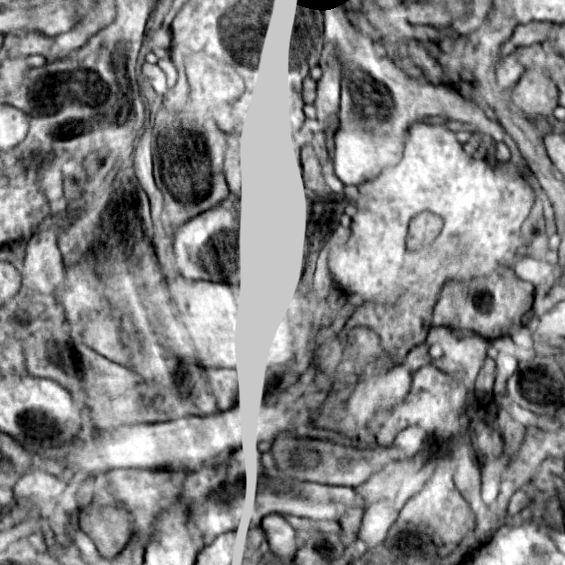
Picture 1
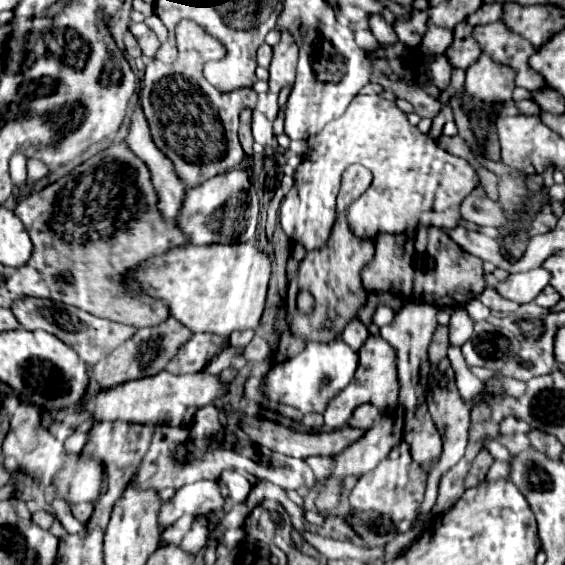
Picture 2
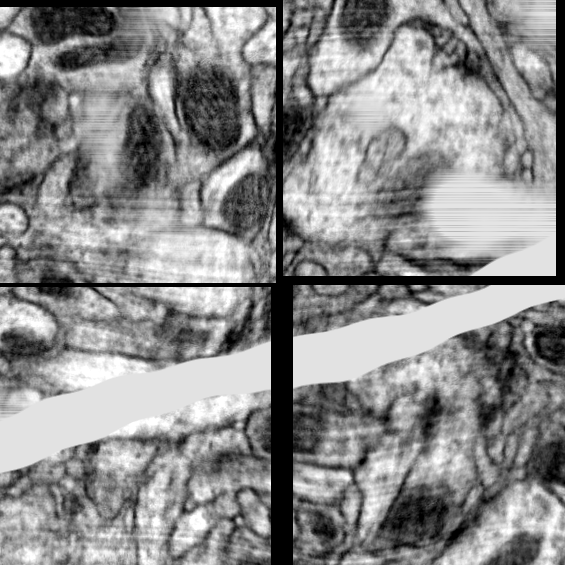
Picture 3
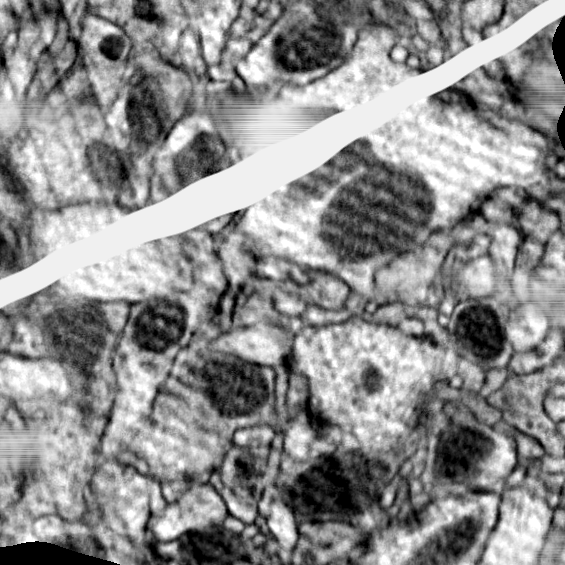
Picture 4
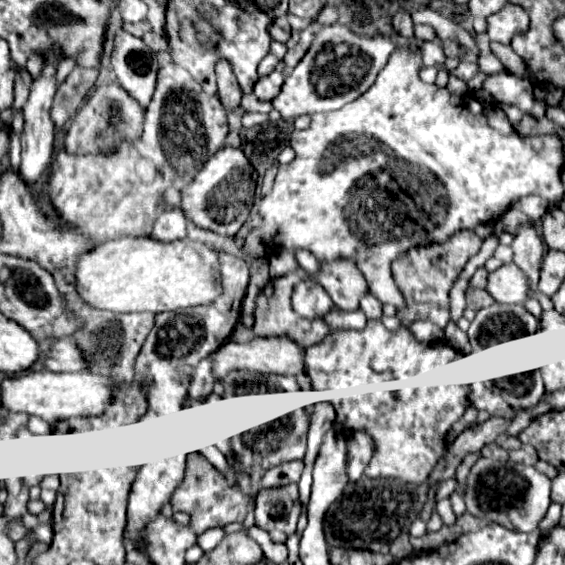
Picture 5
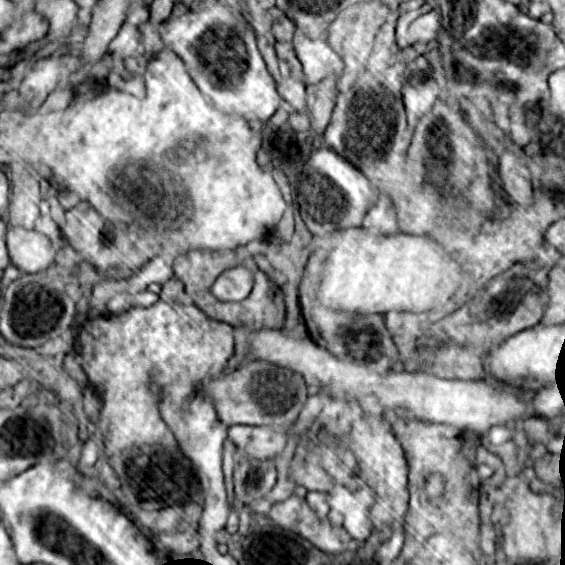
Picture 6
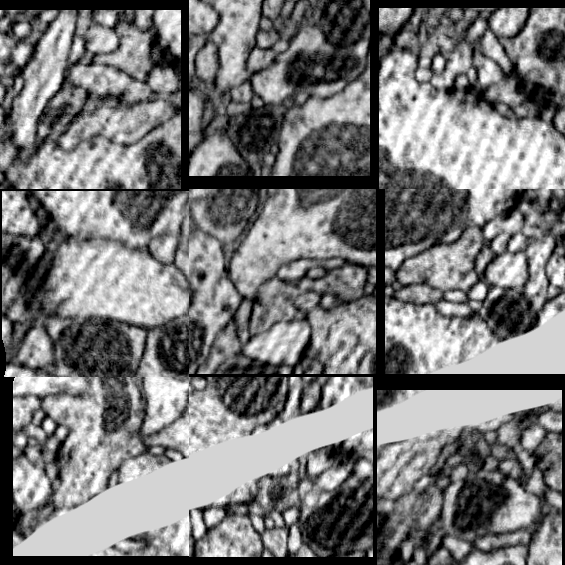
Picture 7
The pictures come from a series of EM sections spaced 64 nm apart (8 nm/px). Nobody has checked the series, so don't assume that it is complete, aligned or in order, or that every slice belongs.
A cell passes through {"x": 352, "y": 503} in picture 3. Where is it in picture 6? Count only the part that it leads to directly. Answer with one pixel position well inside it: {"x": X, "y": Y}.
{"x": 227, "y": 463}

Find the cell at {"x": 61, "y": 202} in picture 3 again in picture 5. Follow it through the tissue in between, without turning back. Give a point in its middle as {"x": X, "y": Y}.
{"x": 37, "y": 144}

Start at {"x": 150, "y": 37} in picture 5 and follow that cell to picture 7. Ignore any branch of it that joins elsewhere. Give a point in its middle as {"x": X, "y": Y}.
{"x": 163, "y": 78}

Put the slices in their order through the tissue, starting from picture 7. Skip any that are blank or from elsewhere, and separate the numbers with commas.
7, 4, 5, 6, 3, 1, 2

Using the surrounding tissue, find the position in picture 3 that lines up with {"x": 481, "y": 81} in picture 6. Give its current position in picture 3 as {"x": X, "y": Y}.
{"x": 99, "y": 57}

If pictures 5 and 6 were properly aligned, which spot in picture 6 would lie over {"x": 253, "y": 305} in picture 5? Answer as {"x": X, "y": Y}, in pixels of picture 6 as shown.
{"x": 287, "y": 299}

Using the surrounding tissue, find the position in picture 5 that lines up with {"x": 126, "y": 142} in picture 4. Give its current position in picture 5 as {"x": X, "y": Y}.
{"x": 159, "y": 175}

